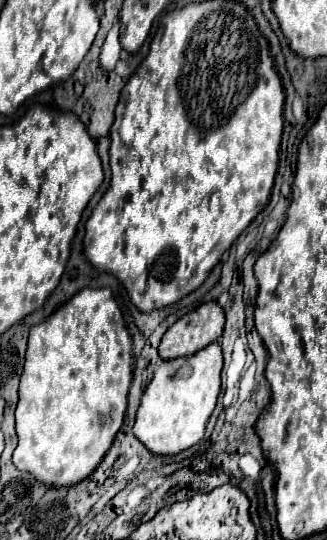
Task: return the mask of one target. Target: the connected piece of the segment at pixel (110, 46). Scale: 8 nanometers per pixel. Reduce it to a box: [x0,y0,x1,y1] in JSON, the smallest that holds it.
[99,23,121,71]

